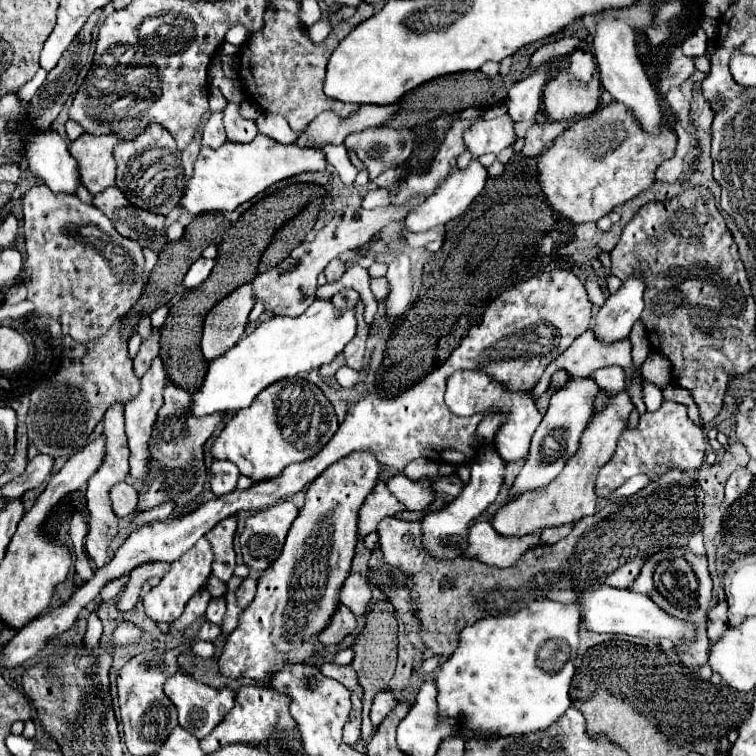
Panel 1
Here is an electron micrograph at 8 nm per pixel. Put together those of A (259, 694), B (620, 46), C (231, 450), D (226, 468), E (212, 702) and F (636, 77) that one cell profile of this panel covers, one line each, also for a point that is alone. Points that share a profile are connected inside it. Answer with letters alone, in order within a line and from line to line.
A
B F
C
D
E

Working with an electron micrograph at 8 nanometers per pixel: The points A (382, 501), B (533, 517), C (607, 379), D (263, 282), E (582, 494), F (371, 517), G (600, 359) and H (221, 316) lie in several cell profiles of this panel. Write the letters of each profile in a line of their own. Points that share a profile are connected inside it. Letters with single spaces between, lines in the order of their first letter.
A F
B E
C
D
G
H

